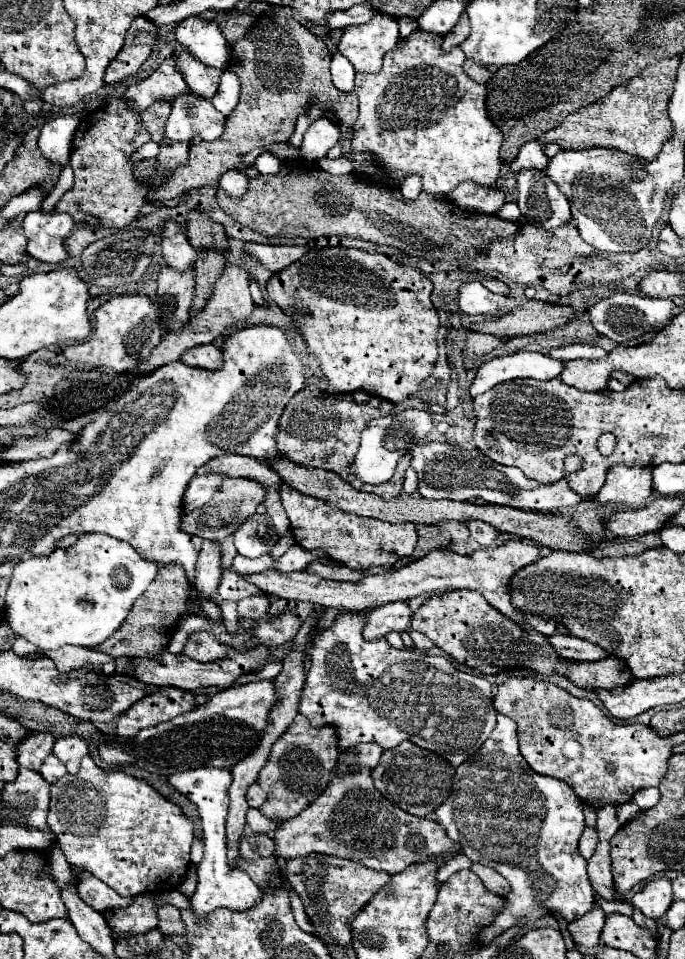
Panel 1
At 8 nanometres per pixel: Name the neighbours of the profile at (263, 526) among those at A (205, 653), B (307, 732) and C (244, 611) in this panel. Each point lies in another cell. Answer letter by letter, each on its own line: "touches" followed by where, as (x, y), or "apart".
A: apart
B: apart
C: apart

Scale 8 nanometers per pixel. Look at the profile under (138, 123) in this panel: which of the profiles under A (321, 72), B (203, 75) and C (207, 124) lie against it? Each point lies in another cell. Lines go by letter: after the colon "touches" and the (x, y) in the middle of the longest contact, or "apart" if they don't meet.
A: touches (173, 172)
B: apart
C: touches (165, 127)

